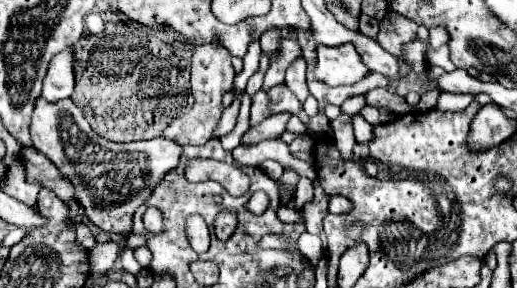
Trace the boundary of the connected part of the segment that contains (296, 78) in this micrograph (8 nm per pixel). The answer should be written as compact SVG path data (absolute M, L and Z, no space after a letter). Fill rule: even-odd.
M297 59L293 65L289 65L287 75L285 75L285 83L287 83L287 87L297 95L297 99L299 99L301 103L305 103L305 99L309 97L309 89L307 89L303 59Z

